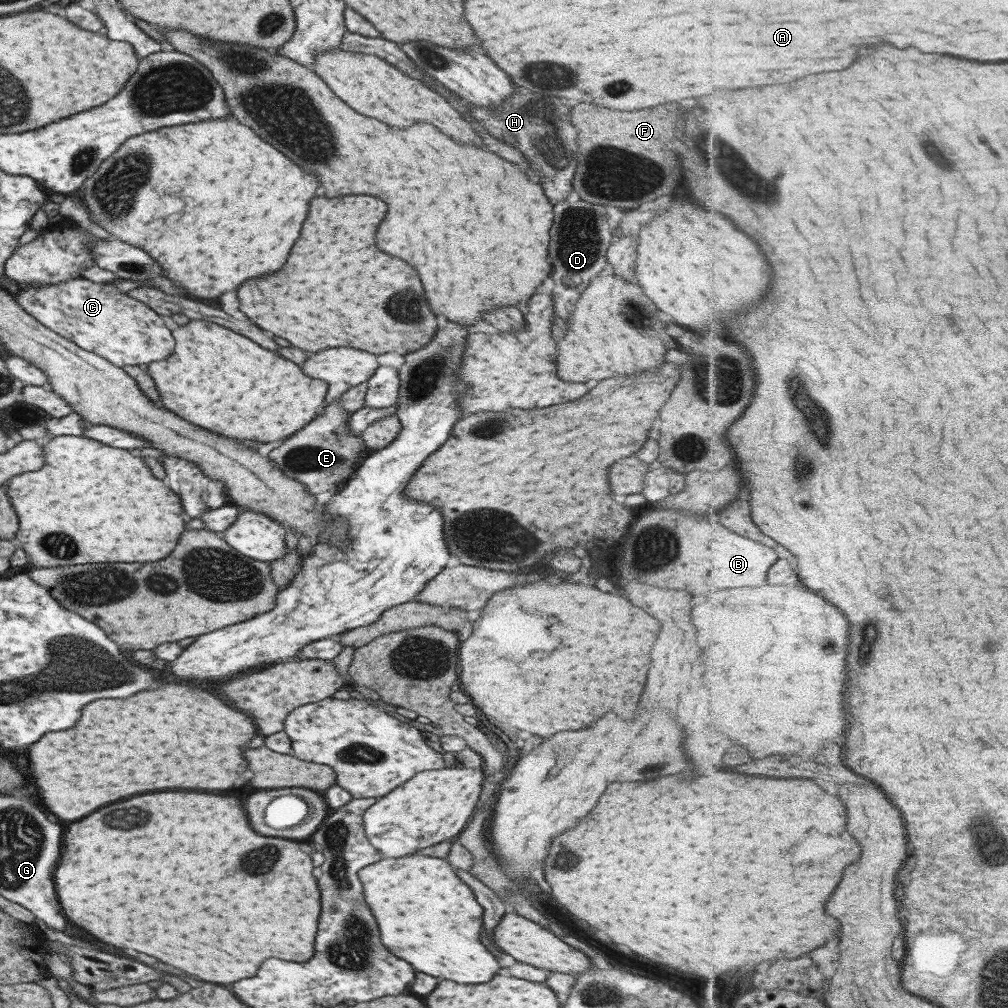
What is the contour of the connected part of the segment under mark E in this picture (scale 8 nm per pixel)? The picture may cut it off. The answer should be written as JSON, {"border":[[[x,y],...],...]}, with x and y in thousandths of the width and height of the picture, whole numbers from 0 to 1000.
{"border":[[[336,396],[329,397],[301,427],[287,433],[281,440],[270,445],[266,453],[283,472],[301,478],[309,491],[329,487],[354,465],[356,450],[363,443],[357,432],[349,432],[345,428],[343,419],[346,413],[347,409],[337,402]]]}

